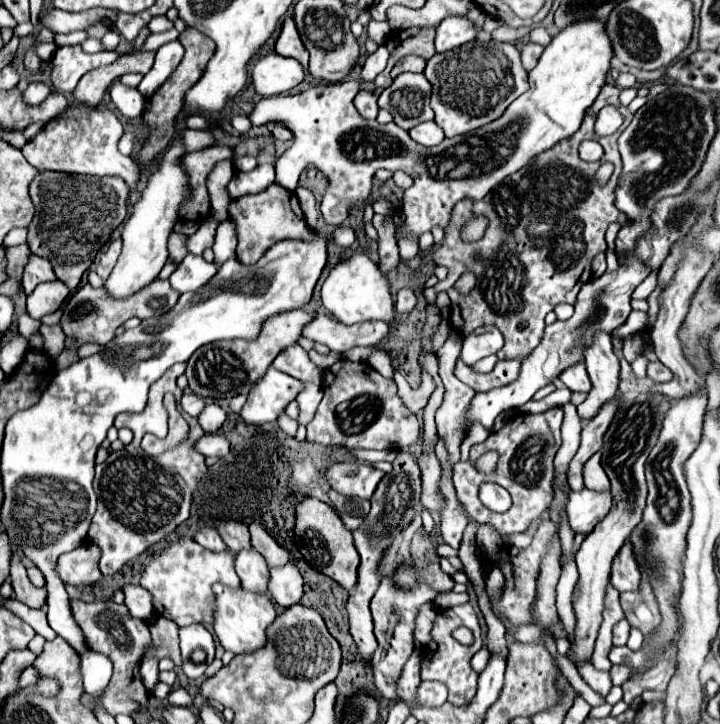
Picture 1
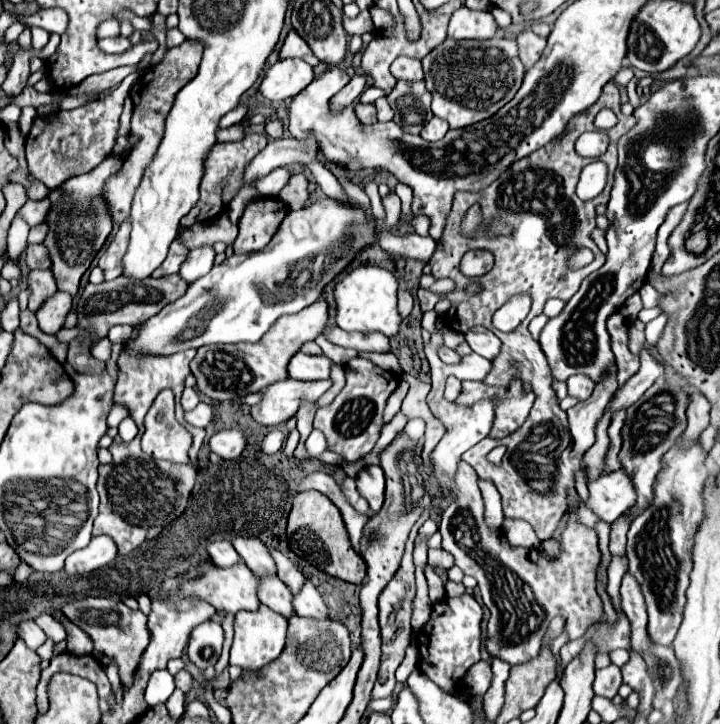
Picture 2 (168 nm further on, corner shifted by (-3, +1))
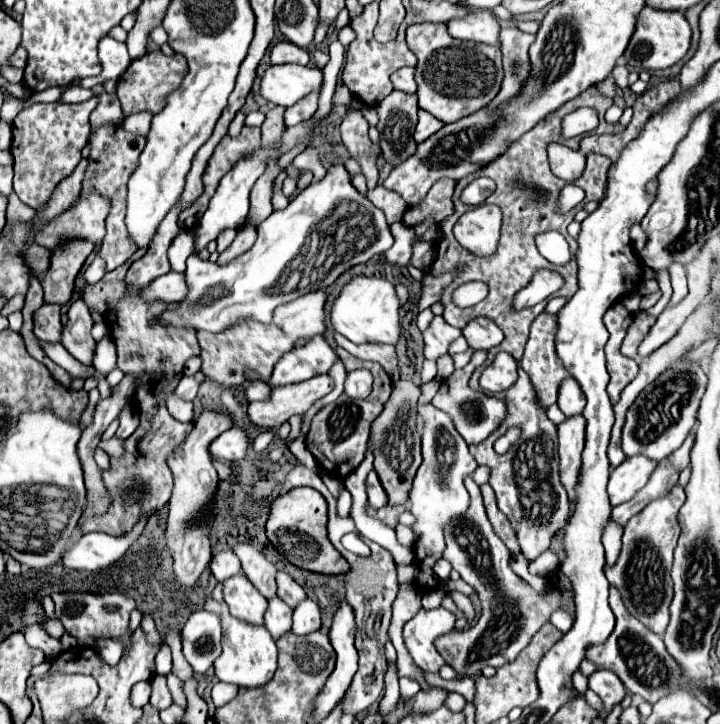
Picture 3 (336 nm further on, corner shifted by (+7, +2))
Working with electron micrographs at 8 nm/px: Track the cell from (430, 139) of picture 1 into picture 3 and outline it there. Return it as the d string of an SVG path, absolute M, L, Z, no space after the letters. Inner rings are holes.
M419 109L419 123L417 123L417 127L415 127L415 135L413 135L413 137L415 137L417 143L421 143L421 141L425 141L427 137L431 137L433 133L437 133L443 125L445 125L443 121L439 121L439 119L435 119L431 113Z

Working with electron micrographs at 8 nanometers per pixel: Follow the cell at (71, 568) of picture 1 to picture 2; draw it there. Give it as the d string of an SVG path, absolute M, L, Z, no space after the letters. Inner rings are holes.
M109 536L91 538L89 546L75 550L65 560L65 572L69 576L87 576L105 564L109 564L117 556L117 546Z

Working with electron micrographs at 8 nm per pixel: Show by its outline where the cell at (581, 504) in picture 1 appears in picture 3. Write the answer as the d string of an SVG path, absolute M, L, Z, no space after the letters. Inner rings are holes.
M633 455L633 457L627 457L617 469L613 469L611 477L609 477L611 505L615 507L615 505L621 505L621 503L633 499L635 493L645 487L645 483L649 481L649 477L657 465L659 463L653 463L649 457Z

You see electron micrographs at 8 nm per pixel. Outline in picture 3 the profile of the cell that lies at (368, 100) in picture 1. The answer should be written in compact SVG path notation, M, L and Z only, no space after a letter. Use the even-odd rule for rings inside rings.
M359 111L347 113L341 123L341 137L345 147L349 149L349 155L361 165L361 173L367 177L369 189L375 189L379 179L377 165L375 165L379 157L379 147L375 147L375 143L369 139L367 127L369 123Z

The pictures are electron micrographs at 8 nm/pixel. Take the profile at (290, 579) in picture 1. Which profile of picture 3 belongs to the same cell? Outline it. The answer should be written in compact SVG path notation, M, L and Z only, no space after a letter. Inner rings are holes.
M305 599L297 605L293 611L293 633L299 637L305 637L309 633L315 633L321 629L321 613L319 605L311 599Z

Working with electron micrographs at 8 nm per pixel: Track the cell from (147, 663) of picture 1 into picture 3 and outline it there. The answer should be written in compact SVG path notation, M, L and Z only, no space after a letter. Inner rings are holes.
M141 681L131 689L131 705L133 707L143 707L149 703L149 695L151 695L151 683L149 681Z

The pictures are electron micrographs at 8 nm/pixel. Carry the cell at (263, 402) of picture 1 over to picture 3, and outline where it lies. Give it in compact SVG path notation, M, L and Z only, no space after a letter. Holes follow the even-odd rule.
M329 375L313 377L305 383L275 387L269 401L249 403L249 419L259 427L279 429L285 421L289 421L289 417L305 415L313 403L331 393L333 387L335 383Z

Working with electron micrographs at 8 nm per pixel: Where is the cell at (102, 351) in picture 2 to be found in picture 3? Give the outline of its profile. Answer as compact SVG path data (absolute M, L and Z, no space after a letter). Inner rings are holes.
M105 337L97 343L93 367L97 371L101 371L103 377L107 377L109 371L113 371L117 367L117 349L115 349L115 343L109 337Z

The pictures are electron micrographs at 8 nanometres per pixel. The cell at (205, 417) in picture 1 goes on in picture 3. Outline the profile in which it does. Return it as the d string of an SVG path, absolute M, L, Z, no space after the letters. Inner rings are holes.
M169 391L169 397L165 399L167 401L167 409L171 413L171 417L175 417L177 421L181 423L189 423L193 419L193 403L187 403L187 401L181 401L175 391Z

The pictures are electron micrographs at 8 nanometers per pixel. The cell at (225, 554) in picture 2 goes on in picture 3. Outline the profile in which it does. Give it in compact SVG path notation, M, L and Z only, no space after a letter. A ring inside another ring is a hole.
M229 549L213 555L213 561L209 567L211 567L217 581L225 581L225 579L241 573L241 563L237 561L237 555Z

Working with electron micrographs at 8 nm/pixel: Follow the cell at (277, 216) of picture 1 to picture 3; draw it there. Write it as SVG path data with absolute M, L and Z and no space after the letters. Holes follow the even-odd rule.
M243 225L239 231L237 231L237 237L235 237L235 241L219 255L219 259L217 259L217 265L227 265L229 261L233 261L235 257L239 257L241 253L245 253L245 251L249 251L251 247L253 247L253 243L255 243L255 239L257 239L257 231L255 231L255 227L253 225Z

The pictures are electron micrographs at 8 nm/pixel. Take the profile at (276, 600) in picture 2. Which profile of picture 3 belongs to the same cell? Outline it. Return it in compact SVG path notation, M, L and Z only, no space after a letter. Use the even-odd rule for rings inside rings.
M279 597L269 599L269 609L265 613L265 627L275 641L291 631L291 613L293 609L285 605Z

